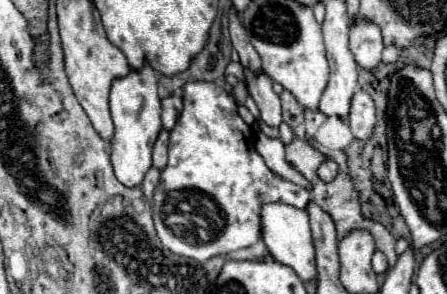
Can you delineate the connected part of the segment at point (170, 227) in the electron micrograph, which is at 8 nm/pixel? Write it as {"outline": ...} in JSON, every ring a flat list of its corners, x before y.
{"outline":[[214,83,184,85,184,111,170,133,170,159,154,191,152,207,154,225,164,247,168,247,176,255,204,263,210,257,228,255,260,241,260,203,264,203,264,199,280,199,300,209,310,203,308,189,274,175,266,167,254,145,254,131,240,119,236,111,236,101,230,93]]}

